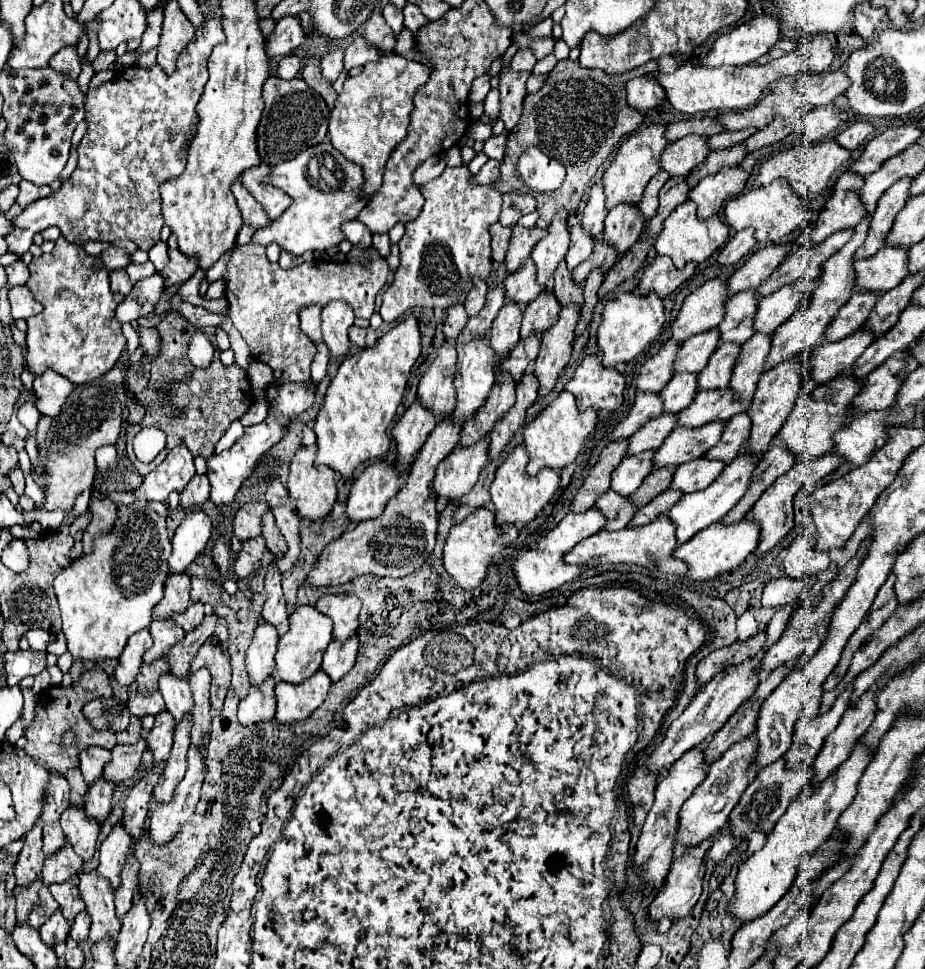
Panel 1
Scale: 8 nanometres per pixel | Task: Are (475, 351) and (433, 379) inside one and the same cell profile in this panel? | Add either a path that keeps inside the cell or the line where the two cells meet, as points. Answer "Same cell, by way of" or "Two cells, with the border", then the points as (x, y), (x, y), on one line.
Two cells, with the border (453, 417), (454, 410), (456, 409), (457, 404), (456, 389), (453, 385), (455, 365), (457, 362), (457, 350), (455, 345)

